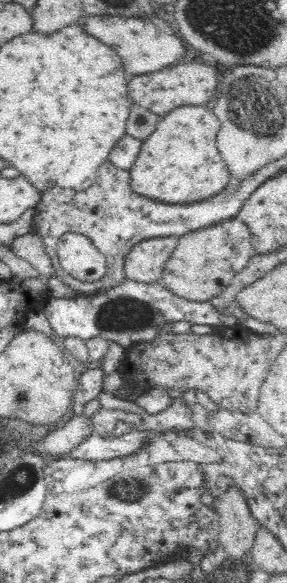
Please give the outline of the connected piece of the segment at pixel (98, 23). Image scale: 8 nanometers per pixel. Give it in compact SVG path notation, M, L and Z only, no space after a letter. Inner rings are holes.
M84 16L80 23L91 36L111 46L123 58L125 70L129 74L147 74L147 72L153 74L179 63L187 56L175 24L163 22L159 20L159 16L151 19L118 18L117 16L87 18Z

